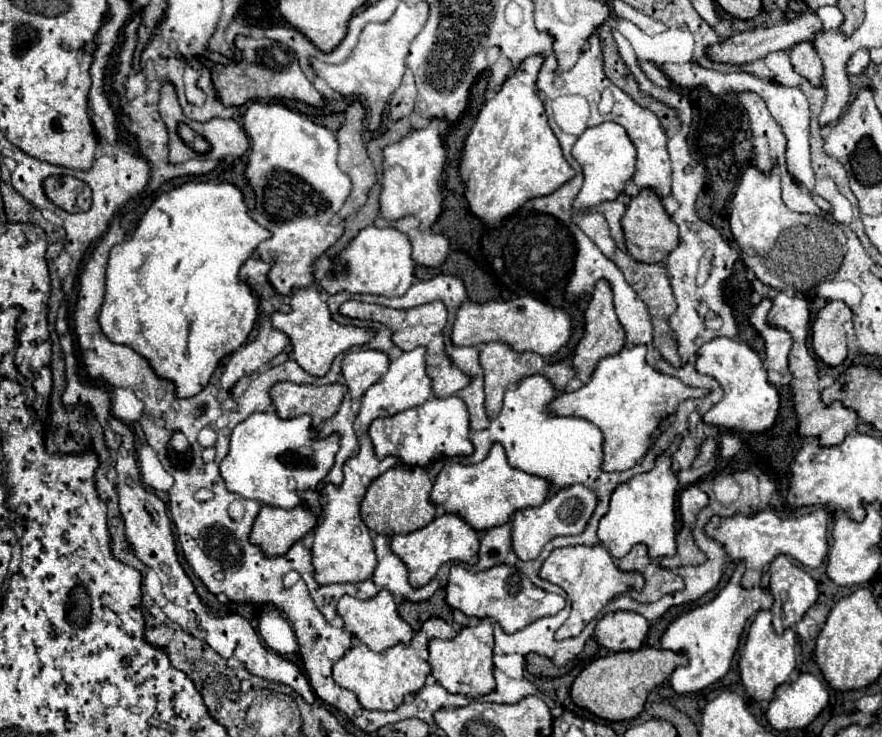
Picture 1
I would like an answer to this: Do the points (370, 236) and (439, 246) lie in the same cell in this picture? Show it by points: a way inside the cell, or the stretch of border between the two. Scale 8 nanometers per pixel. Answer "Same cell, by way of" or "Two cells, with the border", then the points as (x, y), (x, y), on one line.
Two cells, with the border (374, 224), (380, 228), (393, 227), (393, 229), (397, 229), (397, 231), (407, 235), (412, 247), (411, 257), (416, 266)

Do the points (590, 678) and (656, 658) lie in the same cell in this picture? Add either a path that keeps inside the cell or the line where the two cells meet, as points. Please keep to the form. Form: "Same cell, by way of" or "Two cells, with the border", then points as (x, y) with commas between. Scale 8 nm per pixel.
Same cell, by way of (625, 683)

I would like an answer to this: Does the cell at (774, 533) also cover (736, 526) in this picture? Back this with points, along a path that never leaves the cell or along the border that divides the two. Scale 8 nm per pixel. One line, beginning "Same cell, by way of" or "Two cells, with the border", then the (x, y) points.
Same cell, by way of (760, 527)

